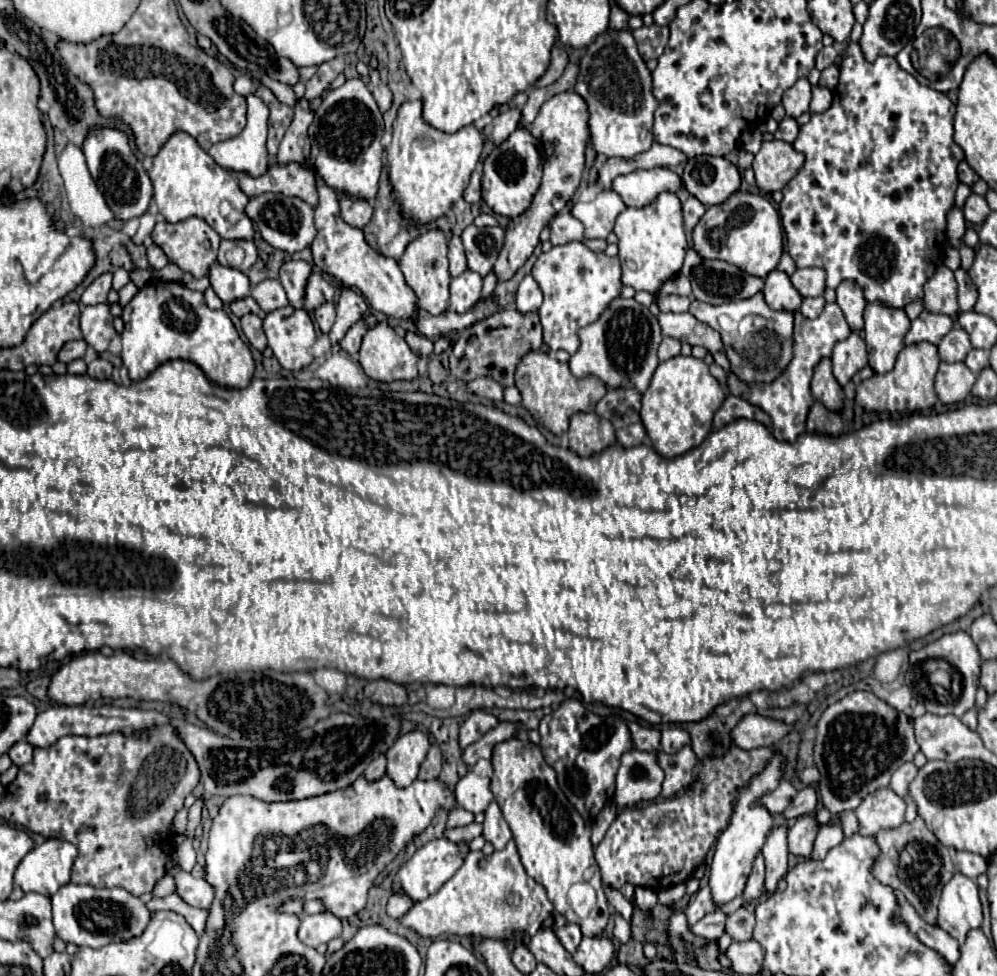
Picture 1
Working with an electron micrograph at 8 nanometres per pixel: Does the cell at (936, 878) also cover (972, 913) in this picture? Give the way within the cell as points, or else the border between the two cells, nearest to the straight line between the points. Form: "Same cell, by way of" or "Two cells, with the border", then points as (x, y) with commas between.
Two cells, with the border (937, 925), (937, 917), (939, 914), (938, 906), (941, 900), (941, 893), (943, 887), (952, 879), (952, 876), (954, 875), (954, 872), (956, 870)

